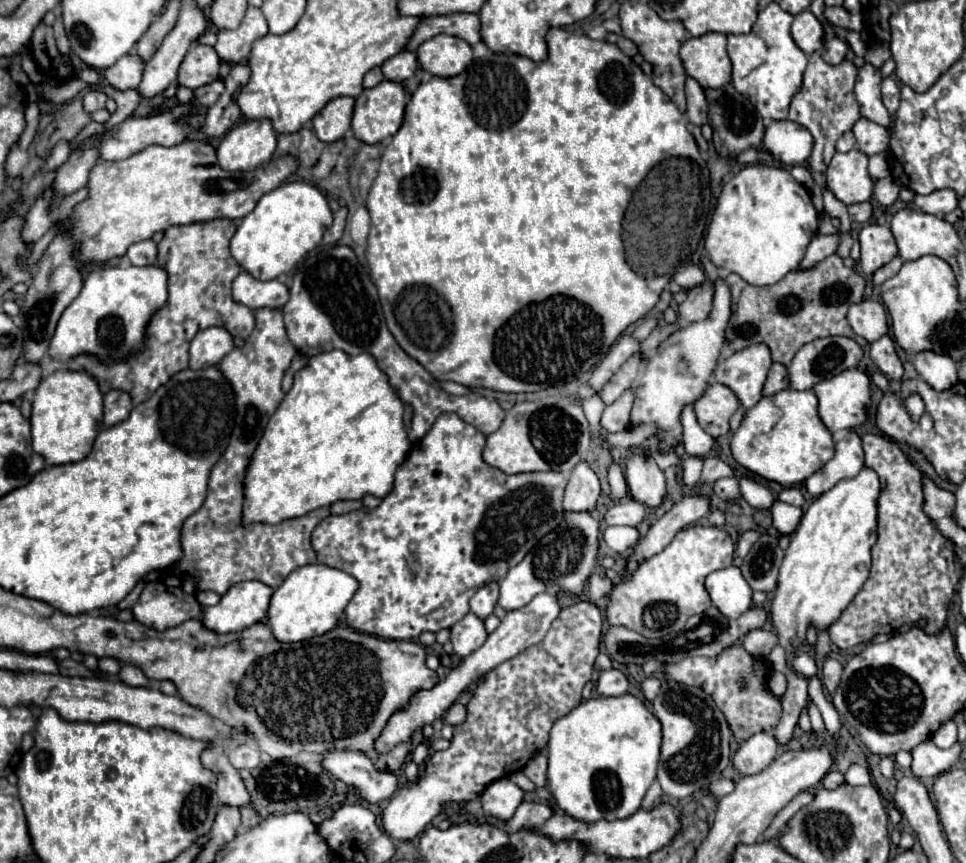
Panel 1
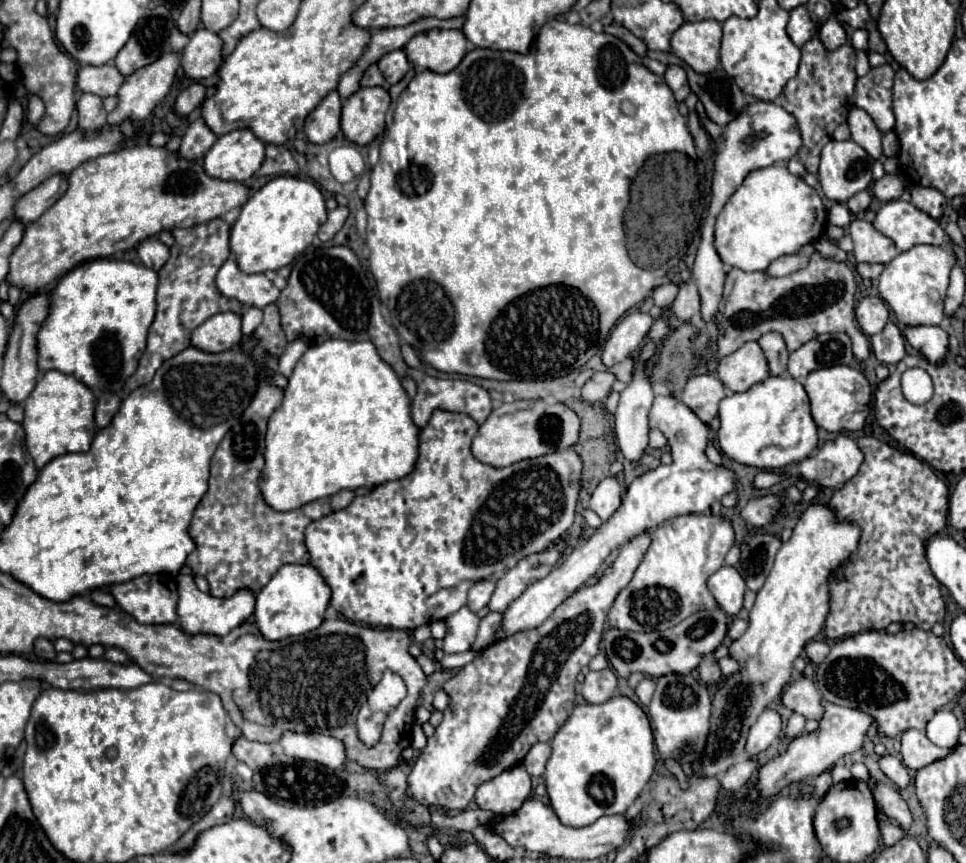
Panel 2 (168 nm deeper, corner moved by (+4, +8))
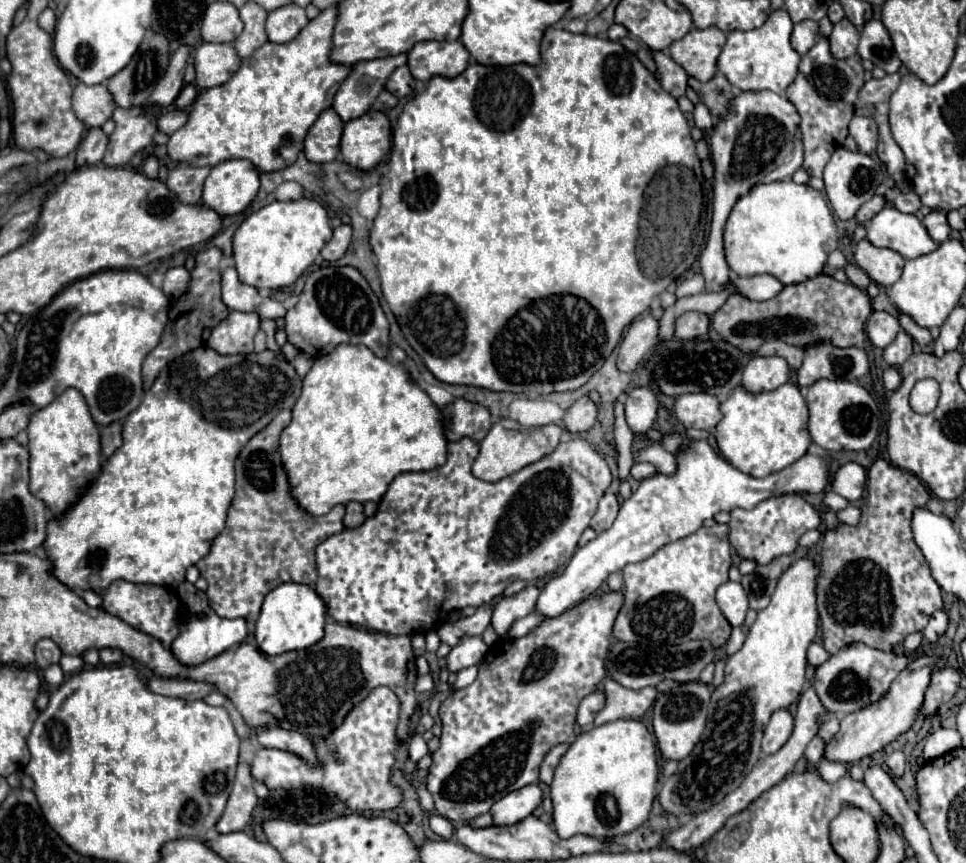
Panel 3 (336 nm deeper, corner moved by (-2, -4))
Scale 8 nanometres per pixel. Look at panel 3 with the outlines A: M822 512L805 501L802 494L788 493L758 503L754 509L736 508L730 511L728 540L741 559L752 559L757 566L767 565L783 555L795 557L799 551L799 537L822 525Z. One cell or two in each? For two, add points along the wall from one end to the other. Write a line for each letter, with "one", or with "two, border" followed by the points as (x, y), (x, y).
A: one

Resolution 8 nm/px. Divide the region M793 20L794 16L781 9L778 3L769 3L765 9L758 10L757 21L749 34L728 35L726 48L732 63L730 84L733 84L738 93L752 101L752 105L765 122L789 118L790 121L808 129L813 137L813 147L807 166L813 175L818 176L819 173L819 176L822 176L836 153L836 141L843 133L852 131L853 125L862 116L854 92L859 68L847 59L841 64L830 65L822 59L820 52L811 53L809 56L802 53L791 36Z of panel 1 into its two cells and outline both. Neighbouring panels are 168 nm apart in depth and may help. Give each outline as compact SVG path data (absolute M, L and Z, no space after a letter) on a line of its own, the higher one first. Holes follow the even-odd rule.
M769 3L765 9L758 10L758 18L749 34L729 34L726 45L729 60L732 63L730 84L744 97L752 101L765 122L781 121L788 118L789 104L795 93L801 88L803 75L808 65L808 56L797 48L791 36L791 24L794 16L781 9L778 3Z
M820 52L808 56L808 65L803 75L799 91L789 104L788 118L809 130L813 137L813 147L807 166L812 174L826 173L832 156L836 153L836 141L847 131L852 131L855 122L861 118L860 106L855 98L854 86L859 68L853 61L845 59L841 64L830 65L822 59Z

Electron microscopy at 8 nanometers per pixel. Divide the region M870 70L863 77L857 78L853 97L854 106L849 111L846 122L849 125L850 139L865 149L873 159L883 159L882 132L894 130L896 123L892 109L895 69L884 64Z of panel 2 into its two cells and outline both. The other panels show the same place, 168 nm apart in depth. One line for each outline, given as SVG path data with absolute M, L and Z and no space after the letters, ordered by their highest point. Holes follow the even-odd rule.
M884 64L870 70L863 77L857 78L854 107L865 110L882 132L892 131L896 123L892 109L895 69Z
M853 106L846 122L849 125L850 139L865 149L873 159L883 159L882 131L871 116L865 110Z

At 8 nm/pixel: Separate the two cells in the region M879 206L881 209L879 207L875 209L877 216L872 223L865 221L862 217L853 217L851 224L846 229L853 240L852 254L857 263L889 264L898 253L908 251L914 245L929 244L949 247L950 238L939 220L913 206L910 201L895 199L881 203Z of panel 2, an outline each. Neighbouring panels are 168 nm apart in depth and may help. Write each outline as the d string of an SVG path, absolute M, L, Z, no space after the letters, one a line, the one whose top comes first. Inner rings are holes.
M895 199L877 207L873 226L893 240L898 252L914 245L929 244L948 248L950 238L938 219L913 206L910 201Z
M853 217L846 231L853 240L852 254L857 263L889 264L899 253L893 240L862 217Z

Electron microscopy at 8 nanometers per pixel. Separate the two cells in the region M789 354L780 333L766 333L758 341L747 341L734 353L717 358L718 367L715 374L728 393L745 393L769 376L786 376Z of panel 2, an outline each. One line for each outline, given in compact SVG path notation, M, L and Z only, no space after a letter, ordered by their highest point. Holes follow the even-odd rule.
M766 333L758 343L765 354L770 376L786 376L790 353L780 333Z
M747 341L734 353L717 360L715 374L728 393L745 393L770 376L765 354L758 341Z

